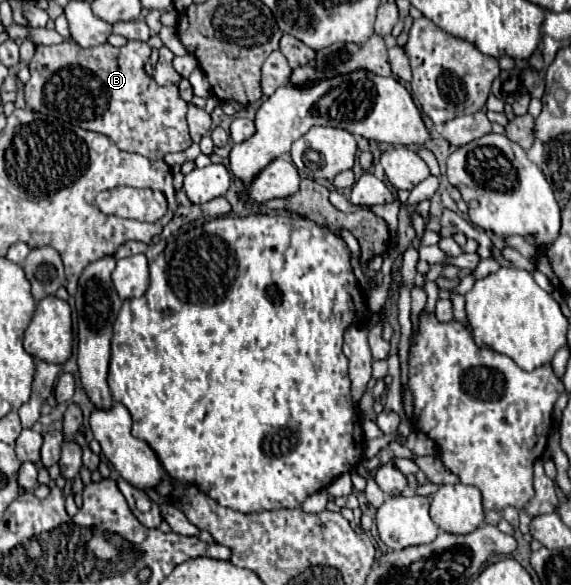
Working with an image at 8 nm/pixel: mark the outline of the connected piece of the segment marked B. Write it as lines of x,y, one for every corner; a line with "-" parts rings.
129,41
125,47
111,47
109,43
83,49
75,43
61,45
37,45
37,51
29,63
31,79
25,83
25,103
35,113
53,115
87,131
107,135
119,149
139,153
149,159
163,159
167,153
183,151
191,145
187,129
187,103
179,97
177,85
159,87
145,75
143,65
151,55
151,47
143,41

